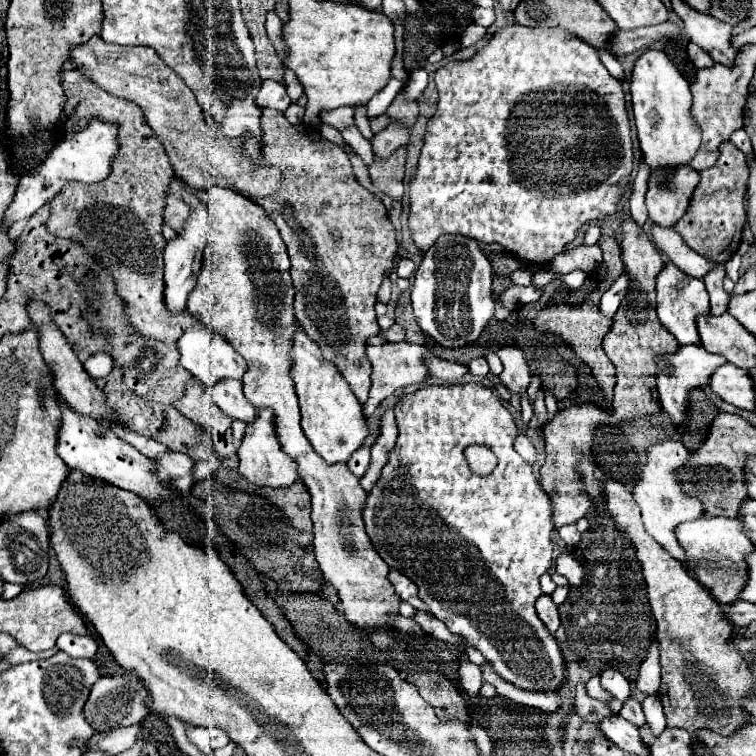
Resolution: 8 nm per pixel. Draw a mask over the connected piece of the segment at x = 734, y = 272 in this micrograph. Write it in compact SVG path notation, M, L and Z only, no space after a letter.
M734 254L734 256L732 256L732 258L724 265L726 268L726 276L728 276L731 280L734 280L736 283L740 278L739 270L741 267L741 256Z

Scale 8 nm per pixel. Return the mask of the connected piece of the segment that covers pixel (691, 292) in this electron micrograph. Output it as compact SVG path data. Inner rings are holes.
M670 262L670 264L664 264L664 268L660 270L660 274L656 278L656 292L658 292L656 312L658 312L662 326L670 334L674 334L680 344L700 344L698 330L696 330L696 316L710 312L708 292L704 288L704 282L684 274Z

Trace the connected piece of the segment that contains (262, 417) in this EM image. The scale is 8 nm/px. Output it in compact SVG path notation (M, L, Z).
M268 410L258 412L256 420L248 424L244 440L238 448L238 460L240 460L240 476L252 484L252 486L268 486L268 488L284 488L292 486L298 476L294 474L294 464L290 464L290 458L282 454L282 448L278 446L278 440L274 438L274 428L272 428L272 414Z

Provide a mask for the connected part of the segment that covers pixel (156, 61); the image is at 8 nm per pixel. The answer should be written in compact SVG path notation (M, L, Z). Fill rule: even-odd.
M92 36L82 44L70 46L68 60L80 74L90 78L108 94L130 100L142 108L154 136L164 144L166 156L170 158L176 176L184 178L194 188L232 188L234 192L250 198L266 210L266 214L278 226L284 244L288 246L288 256L292 264L290 274L296 290L296 320L302 324L306 334L310 334L310 338L318 342L318 346L322 348L322 356L336 364L358 400L366 402L370 390L370 364L366 362L362 350L366 346L366 340L370 336L376 336L380 330L374 314L376 294L382 284L384 272L394 266L398 244L394 226L388 220L388 212L382 200L358 184L356 176L352 174L350 160L342 152L342 148L320 138L316 128L308 124L294 126L284 118L282 112L262 108L262 164L256 164L250 156L244 154L244 144L240 144L244 142L242 138L226 138L218 124L210 124L206 120L192 90L160 60L160 56L152 48L110 46L100 36ZM332 232L340 232L340 238L336 240Z

